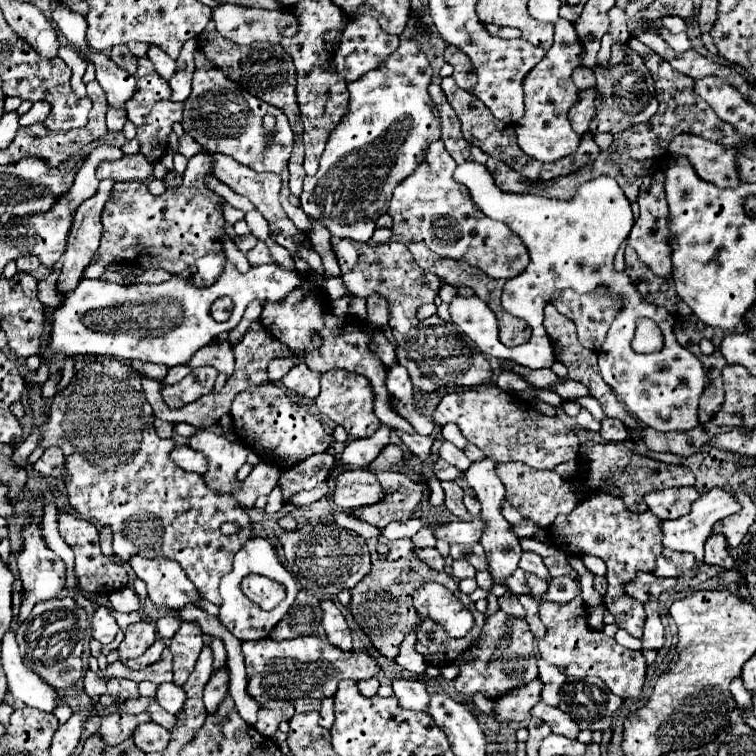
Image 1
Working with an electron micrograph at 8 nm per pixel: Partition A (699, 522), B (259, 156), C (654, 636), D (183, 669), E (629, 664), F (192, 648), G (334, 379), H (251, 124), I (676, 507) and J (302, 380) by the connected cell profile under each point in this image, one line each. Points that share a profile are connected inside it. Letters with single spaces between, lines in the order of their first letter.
A
B H
C
D F
E
G
I
J

